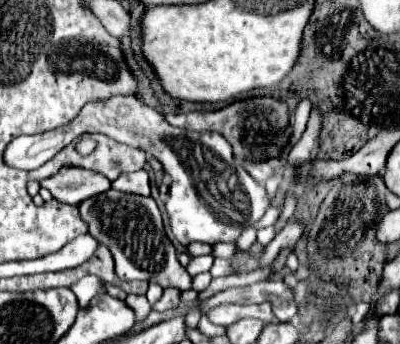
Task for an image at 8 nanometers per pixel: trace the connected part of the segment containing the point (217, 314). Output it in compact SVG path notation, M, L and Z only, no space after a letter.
M221 305L221 307L213 307L205 313L205 317L215 323L215 325L223 325L229 327L235 321L243 319L243 317L259 317L265 323L271 323L271 311L269 305Z

